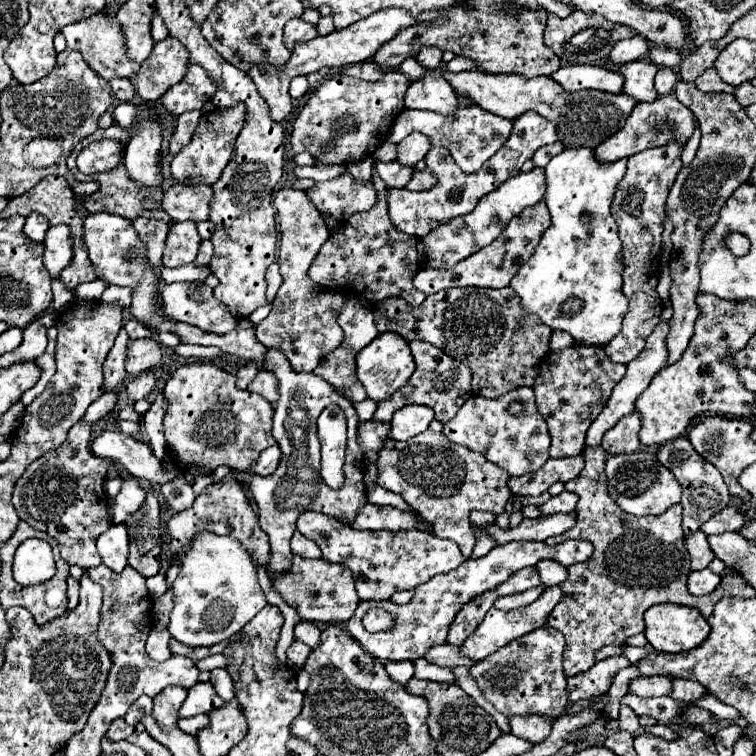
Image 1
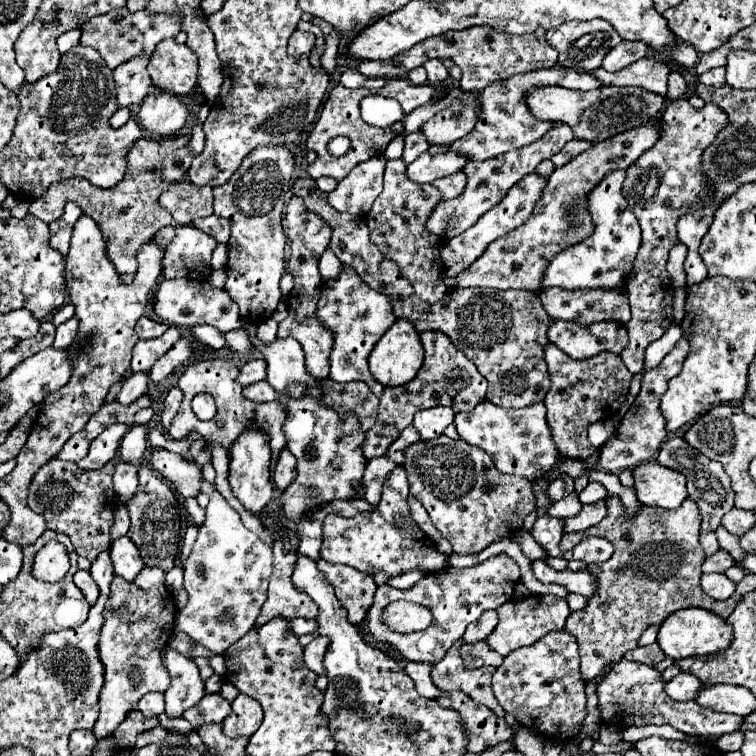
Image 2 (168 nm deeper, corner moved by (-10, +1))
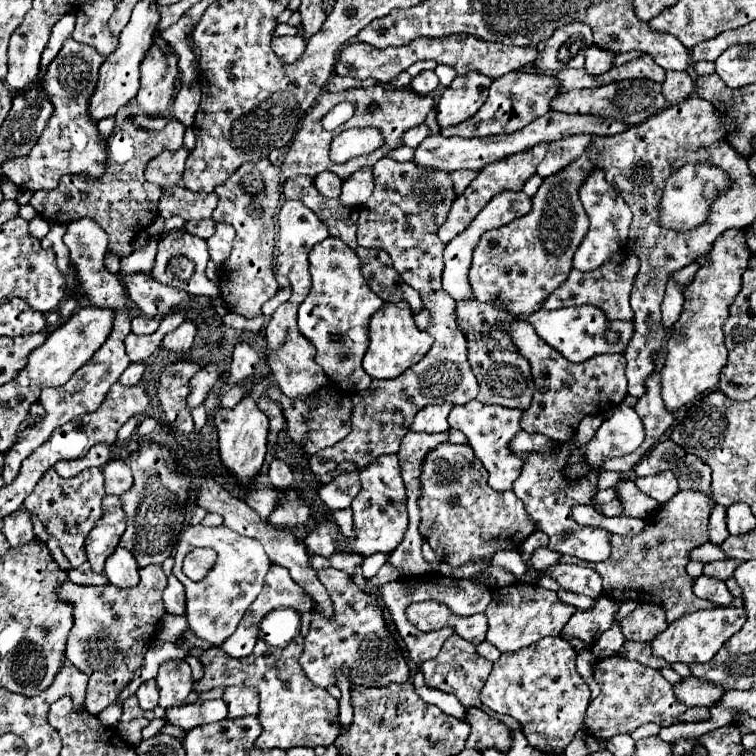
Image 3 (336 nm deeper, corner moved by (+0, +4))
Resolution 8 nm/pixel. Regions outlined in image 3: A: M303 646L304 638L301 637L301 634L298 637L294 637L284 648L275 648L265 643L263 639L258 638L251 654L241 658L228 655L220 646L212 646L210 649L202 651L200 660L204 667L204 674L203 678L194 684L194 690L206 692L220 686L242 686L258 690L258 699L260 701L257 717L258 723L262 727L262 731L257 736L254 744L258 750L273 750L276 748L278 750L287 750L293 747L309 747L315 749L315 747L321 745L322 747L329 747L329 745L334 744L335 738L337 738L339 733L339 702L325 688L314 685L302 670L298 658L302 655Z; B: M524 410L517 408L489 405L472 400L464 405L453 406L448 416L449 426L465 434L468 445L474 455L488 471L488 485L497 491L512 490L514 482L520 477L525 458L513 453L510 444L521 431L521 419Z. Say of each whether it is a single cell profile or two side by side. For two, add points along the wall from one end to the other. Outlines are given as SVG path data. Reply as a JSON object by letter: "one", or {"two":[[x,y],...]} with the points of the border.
{"A":"one","B":"one"}

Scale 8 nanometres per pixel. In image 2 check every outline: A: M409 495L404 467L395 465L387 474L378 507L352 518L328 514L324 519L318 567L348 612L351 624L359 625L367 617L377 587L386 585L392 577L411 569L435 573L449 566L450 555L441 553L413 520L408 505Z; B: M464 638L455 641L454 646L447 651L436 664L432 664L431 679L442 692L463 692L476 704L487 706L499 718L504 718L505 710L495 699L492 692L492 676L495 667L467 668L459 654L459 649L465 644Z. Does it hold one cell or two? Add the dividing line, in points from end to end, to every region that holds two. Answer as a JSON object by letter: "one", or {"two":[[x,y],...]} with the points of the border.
{"A":{"two":[[320,559],[325,559],[331,563],[345,563],[361,571],[369,572],[377,586]]},"B":"one"}

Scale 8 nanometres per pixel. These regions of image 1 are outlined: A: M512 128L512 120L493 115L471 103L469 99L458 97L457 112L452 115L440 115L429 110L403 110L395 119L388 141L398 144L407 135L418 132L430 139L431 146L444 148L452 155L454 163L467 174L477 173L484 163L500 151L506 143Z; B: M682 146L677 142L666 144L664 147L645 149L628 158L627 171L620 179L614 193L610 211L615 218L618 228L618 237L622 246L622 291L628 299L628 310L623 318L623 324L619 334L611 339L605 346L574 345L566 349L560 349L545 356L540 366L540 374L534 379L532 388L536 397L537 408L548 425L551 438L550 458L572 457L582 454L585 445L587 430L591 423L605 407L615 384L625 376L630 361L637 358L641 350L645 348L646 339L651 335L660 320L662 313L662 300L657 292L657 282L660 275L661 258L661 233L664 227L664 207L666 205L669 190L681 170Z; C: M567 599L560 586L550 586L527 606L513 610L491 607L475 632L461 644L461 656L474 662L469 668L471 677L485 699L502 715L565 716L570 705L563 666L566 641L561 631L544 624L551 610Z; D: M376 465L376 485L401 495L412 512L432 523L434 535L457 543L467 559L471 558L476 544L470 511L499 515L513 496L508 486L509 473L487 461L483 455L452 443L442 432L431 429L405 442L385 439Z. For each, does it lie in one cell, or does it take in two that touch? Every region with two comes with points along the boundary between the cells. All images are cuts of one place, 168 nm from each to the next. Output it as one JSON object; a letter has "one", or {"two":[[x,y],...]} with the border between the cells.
{"A":"one","B":{"two":[[603,346],[604,353],[611,360],[625,365]]},"C":{"two":[[543,626],[507,642],[485,658],[480,658],[474,662]]},"D":"one"}

